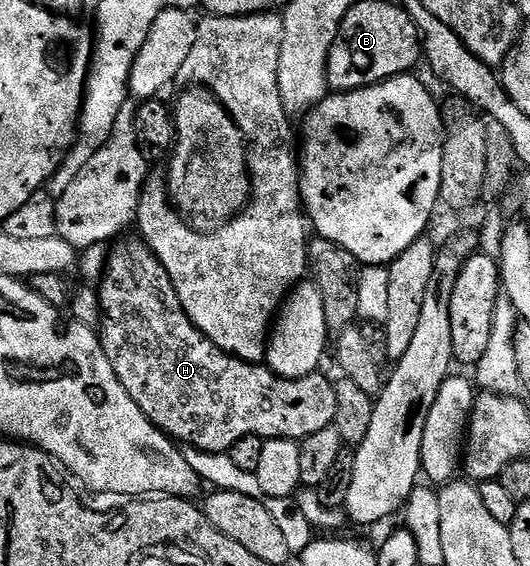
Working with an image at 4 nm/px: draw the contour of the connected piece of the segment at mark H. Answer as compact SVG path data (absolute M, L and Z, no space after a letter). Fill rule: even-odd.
M121 239L112 246L99 294L103 325L110 333L107 352L113 369L150 423L174 442L188 443L202 453L212 454L228 451L244 437L284 438L300 443L315 435L315 431L323 431L323 427L333 424L335 395L324 372L318 371L310 377L279 377L264 364L241 361L224 353L194 327L157 256L144 240L135 239Z

